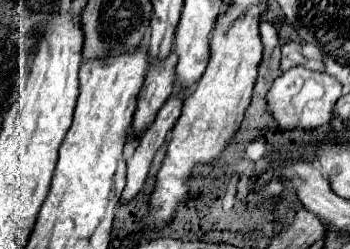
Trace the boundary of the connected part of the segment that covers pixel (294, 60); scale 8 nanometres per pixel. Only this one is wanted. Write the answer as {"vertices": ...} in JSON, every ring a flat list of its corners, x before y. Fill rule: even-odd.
{"vertices":[[288,42,282,46,282,72,294,68,294,66,304,66,308,60,302,56,302,46,298,42]]}

